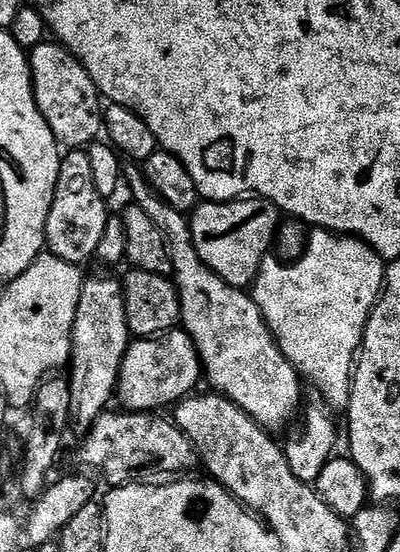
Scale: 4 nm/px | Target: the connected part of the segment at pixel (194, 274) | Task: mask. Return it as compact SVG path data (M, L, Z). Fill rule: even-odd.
M130 162L124 168L124 184L130 187L130 196L133 203L148 218L154 220L154 225L161 230L162 236L166 239L166 249L170 252L174 275L172 277L174 287L178 290L178 297L182 303L181 327L192 338L192 342L198 351L198 357L202 360L205 379L210 379L210 384L215 393L226 397L240 410L244 410L261 428L278 434L281 428L286 428L290 424L290 419L303 407L302 388L303 381L300 379L298 371L284 358L277 340L270 332L270 327L266 325L264 314L260 306L256 306L253 295L249 291L232 286L220 278L220 274L213 272L208 265L200 258L196 246L192 242L192 230L187 213L176 210L169 204L161 194L150 185L149 178L145 171L137 163Z

